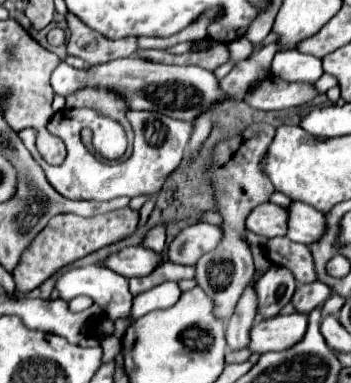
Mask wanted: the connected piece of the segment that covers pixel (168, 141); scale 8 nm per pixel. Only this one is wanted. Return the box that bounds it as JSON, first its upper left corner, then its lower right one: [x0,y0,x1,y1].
[20,109,192,200]

